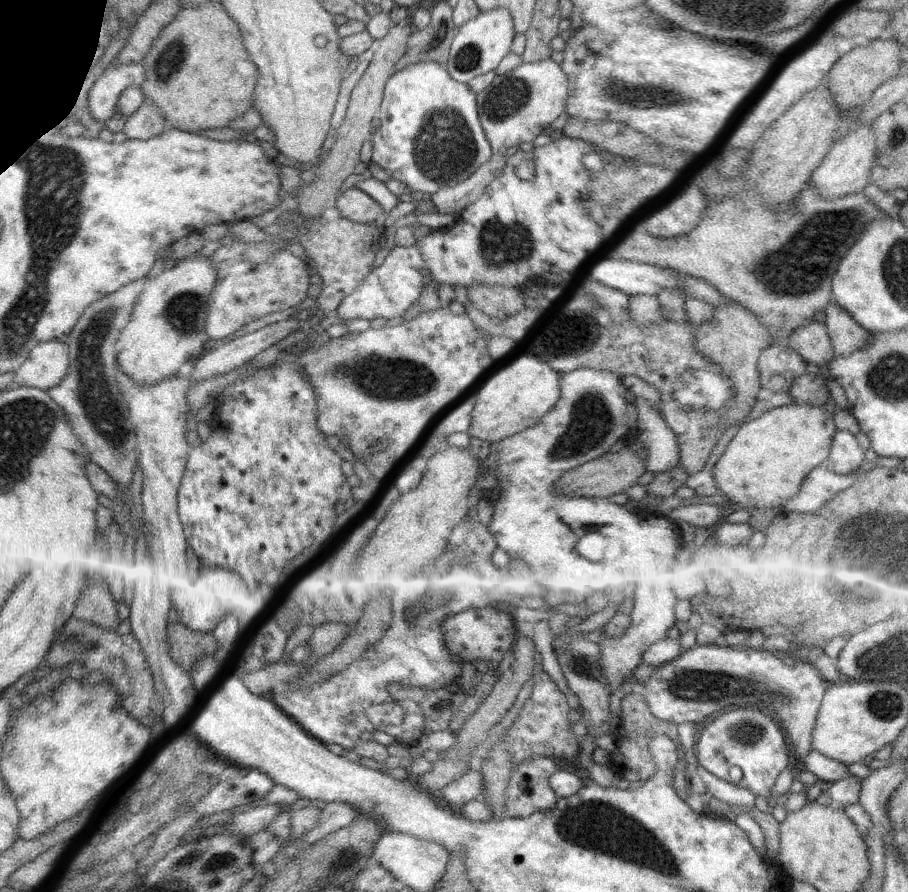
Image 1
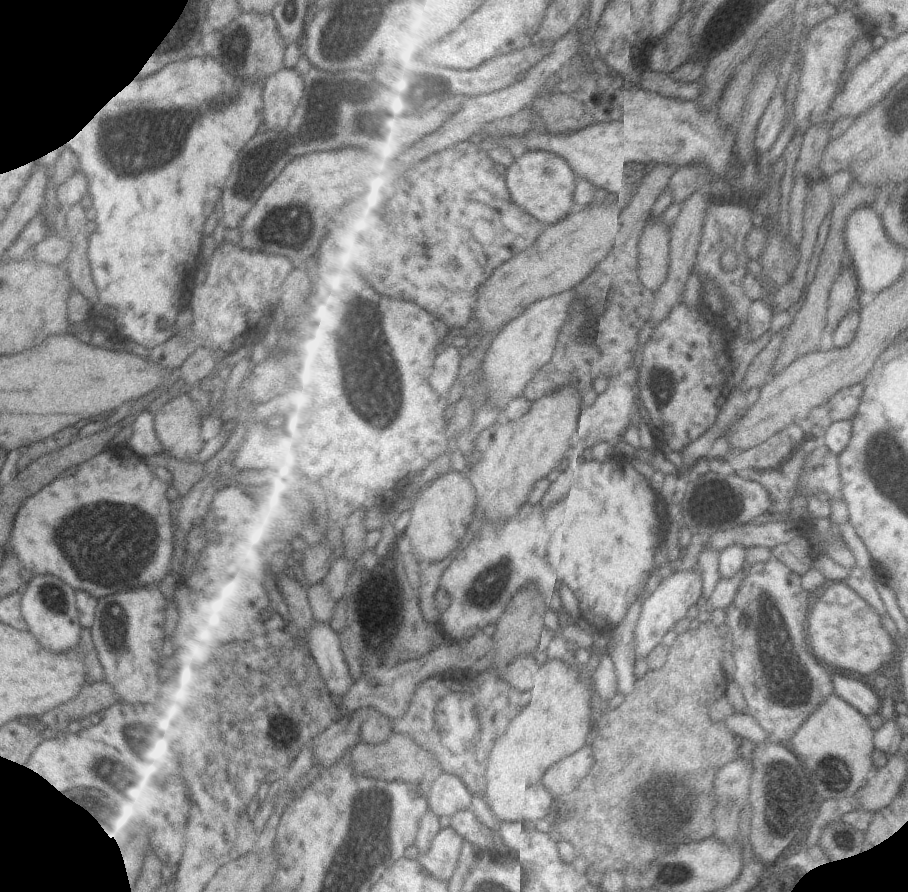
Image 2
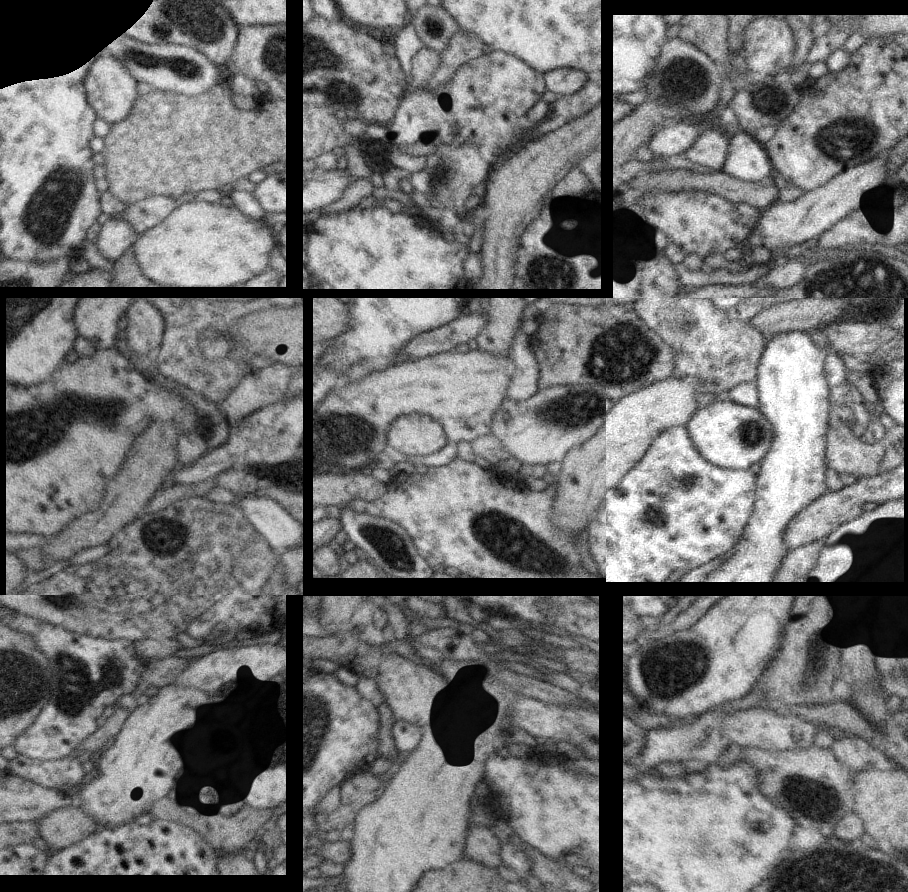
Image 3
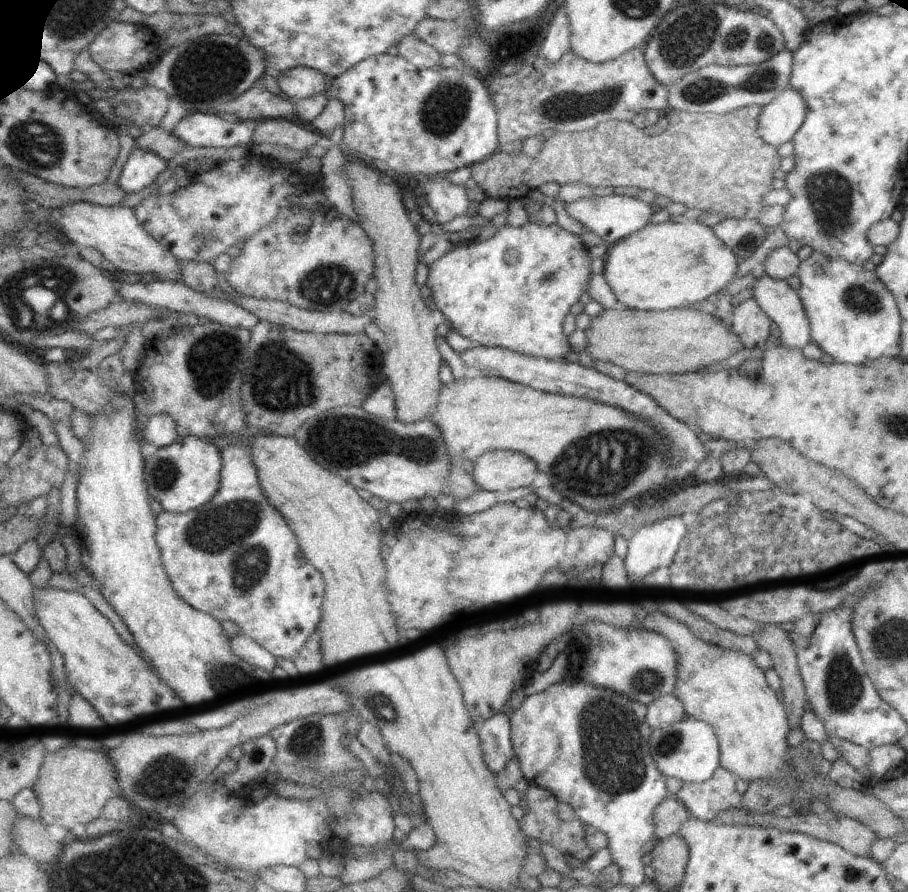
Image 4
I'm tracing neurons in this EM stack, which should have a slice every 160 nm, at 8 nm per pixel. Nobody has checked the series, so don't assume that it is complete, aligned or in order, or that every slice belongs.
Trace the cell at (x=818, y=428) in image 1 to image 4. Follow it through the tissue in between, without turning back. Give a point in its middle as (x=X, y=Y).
(x=662, y=267)

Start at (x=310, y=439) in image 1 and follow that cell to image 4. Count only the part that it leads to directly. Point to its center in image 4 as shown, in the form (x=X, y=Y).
(x=237, y=556)

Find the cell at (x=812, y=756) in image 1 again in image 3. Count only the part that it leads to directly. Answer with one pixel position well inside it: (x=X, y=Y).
(x=322, y=4)

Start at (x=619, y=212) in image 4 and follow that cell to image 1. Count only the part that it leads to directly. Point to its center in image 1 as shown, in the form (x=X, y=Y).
(x=653, y=611)

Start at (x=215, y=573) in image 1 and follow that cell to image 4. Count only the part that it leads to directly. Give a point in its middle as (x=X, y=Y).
(x=185, y=476)

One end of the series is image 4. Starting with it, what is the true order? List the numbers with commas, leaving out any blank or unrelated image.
4, 3, 2, 1

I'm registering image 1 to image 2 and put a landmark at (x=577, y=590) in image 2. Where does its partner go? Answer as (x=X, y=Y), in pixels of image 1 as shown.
(x=632, y=512)

